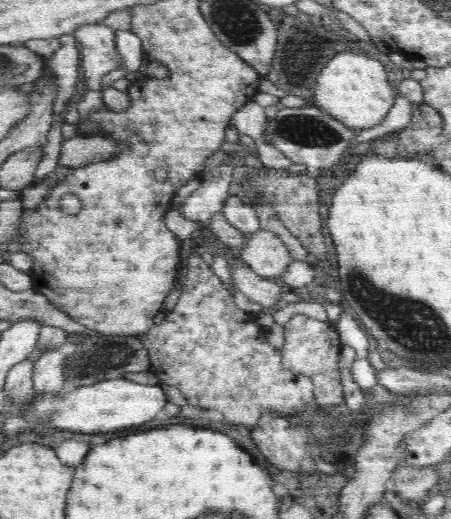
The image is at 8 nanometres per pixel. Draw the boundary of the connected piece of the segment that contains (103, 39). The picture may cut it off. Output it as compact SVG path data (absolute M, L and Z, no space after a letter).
M102 22L81 26L75 31L76 40L81 43L81 55L86 84L89 90L101 87L101 79L108 72L118 68L121 56L115 45L115 31Z

